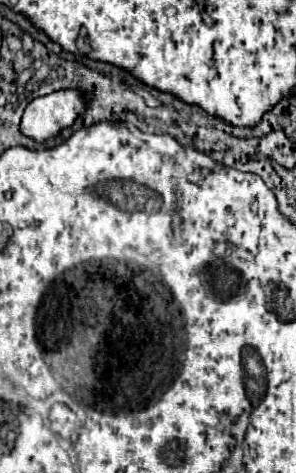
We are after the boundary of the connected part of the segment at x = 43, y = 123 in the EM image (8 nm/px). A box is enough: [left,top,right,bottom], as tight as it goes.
[20,89,88,143]

